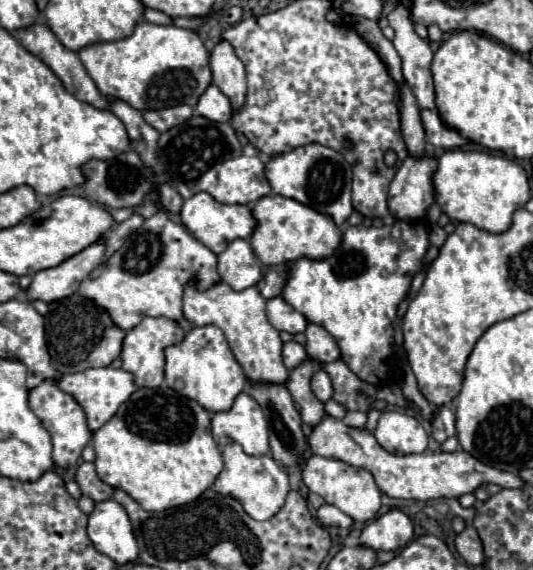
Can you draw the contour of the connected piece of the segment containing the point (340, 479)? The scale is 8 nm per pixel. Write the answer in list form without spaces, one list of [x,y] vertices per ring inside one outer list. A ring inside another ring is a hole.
[[[311,456],[303,468],[303,480],[311,492],[323,496],[327,504],[337,506],[347,516],[351,516],[357,524],[365,524],[377,518],[377,512],[381,508],[381,490],[377,490],[375,478],[367,470],[349,466],[347,462],[341,462],[337,458]]]

